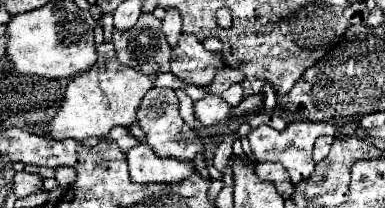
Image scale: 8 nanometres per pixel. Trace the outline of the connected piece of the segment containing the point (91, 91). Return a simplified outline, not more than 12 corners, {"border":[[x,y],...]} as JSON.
{"border":[[112,43],[74,77],[48,137],[106,137],[154,83]]}

